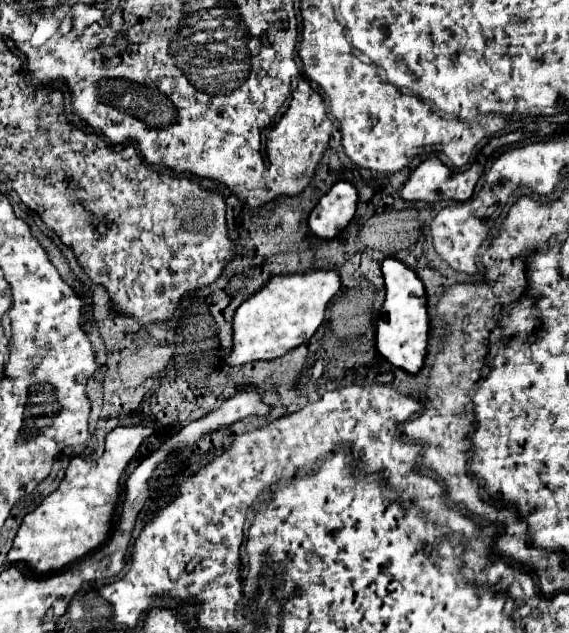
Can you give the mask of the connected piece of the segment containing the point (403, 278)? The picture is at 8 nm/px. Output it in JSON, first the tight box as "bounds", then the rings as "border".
{"bounds":[376,257,430,373],"border":[[[394,257],[382,261],[382,273],[386,283],[386,301],[382,307],[382,319],[376,323],[376,347],[394,367],[408,373],[418,373],[424,367],[430,339],[430,317],[426,309],[426,289],[414,269]]]}

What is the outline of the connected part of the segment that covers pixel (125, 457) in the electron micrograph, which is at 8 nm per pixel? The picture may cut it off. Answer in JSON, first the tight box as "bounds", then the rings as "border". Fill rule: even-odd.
{"bounds":[8,425,154,573],"border":[[[154,425],[116,427],[106,435],[108,443],[100,459],[82,461],[80,457],[74,457],[60,487],[24,517],[24,523],[18,529],[14,545],[8,553],[10,563],[26,563],[36,573],[46,573],[60,569],[98,549],[114,527],[122,473],[136,455],[142,441],[152,433]]]}

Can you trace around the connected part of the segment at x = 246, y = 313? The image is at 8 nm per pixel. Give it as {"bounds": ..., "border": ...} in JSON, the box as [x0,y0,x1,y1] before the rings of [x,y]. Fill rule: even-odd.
{"bounds":[226,271,340,365],"border":[[[308,271],[296,275],[276,275],[268,281],[264,291],[246,299],[234,317],[234,347],[226,359],[228,365],[244,365],[252,361],[270,361],[282,357],[290,349],[306,343],[320,323],[328,301],[340,289],[338,271]]]}

